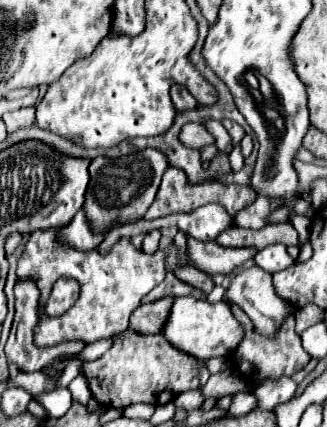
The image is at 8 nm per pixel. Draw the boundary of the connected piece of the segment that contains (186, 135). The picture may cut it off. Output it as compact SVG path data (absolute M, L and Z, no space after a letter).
M196 124L184 126L184 130L180 132L180 140L184 142L185 146L194 149L215 143L214 136L206 128L196 126Z

